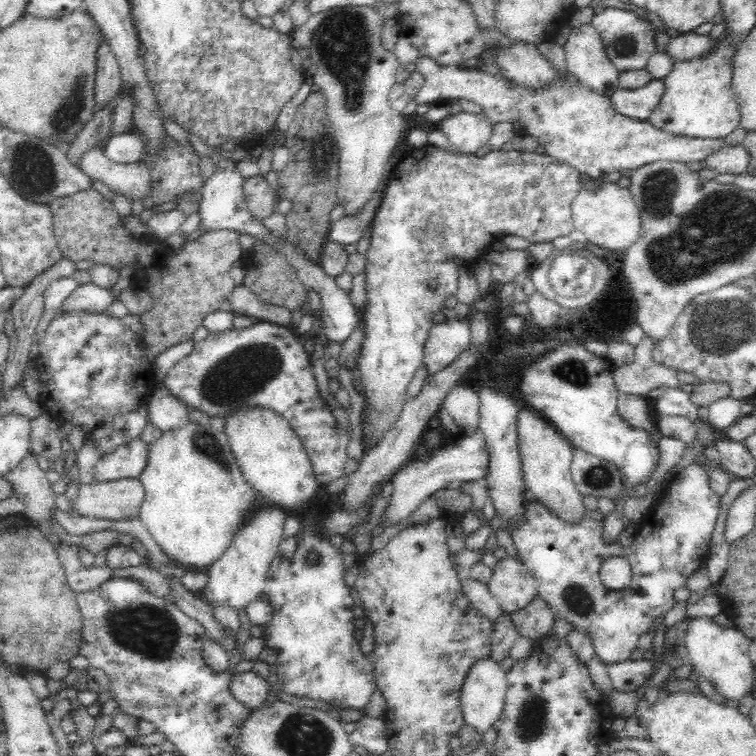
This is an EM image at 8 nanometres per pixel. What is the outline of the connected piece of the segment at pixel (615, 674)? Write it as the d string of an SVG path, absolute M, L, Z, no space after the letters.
M646 656L639 660L630 660L607 664L606 671L612 681L614 690L622 692L634 692L644 688L644 684L650 682L652 676L652 659Z

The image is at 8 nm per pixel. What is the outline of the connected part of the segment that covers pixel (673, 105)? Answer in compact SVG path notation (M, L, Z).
M720 36L712 42L713 45L703 57L674 61L670 74L663 78L665 90L664 94L662 94L662 99L647 121L652 123L654 127L675 135L705 139L724 139L727 134L739 128L740 111L738 98L732 87L732 58L734 58L737 50L734 42L734 40L727 40L727 36Z

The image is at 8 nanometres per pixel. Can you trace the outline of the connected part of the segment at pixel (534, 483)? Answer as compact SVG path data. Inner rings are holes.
M524 408L518 413L517 438L521 468L526 489L533 500L548 508L550 513L566 524L580 523L593 514L587 513L571 476L571 461L573 460L572 444L561 436L545 419L530 408Z

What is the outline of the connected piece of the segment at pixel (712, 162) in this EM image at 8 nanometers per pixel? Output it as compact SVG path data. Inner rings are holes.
M726 145L707 156L703 161L705 168L715 170L717 174L739 175L747 172L750 155L740 145Z

